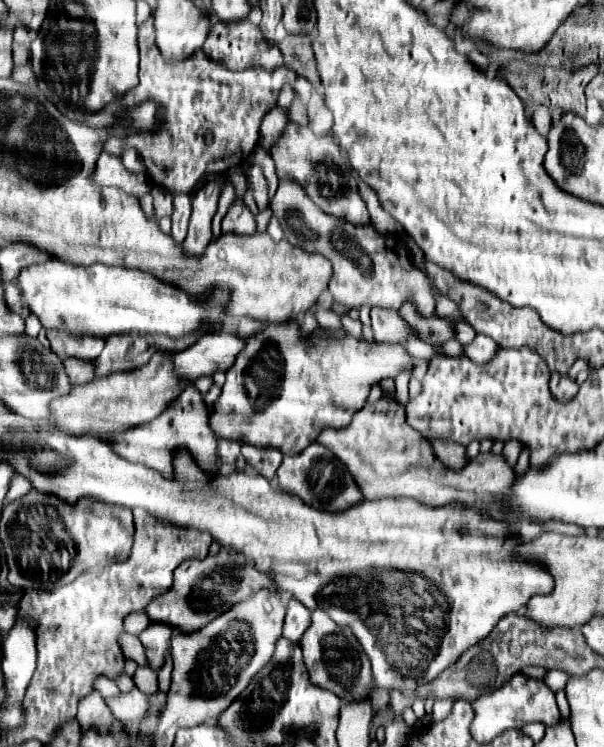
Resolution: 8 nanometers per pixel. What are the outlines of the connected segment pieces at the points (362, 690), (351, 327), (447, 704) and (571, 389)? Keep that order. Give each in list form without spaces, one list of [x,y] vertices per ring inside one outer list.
[[[320,608],[312,612],[312,624],[306,630],[306,636],[302,636],[300,648],[304,652],[304,664],[310,674],[310,682],[318,688],[334,692],[342,700],[366,700],[374,692],[370,662],[356,636],[350,632],[350,628],[334,624],[326,612],[320,612]]]
[[[342,316],[340,322],[342,322],[342,328],[344,328],[348,334],[352,334],[352,336],[356,336],[356,338],[362,336],[362,332],[360,332],[360,330],[362,330],[362,324],[360,324],[358,320],[352,320],[350,316]]]
[[[449,699],[435,701],[432,710],[432,719],[433,721],[440,721],[446,718],[452,709],[453,702]]]
[[[554,372],[550,378],[550,392],[558,402],[570,402],[578,394],[578,384],[574,380],[558,376]]]

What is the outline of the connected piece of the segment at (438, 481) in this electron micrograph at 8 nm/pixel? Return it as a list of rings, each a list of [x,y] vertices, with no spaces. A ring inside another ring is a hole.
[[[362,408],[346,430],[324,428],[316,442],[326,446],[338,460],[342,460],[342,464],[346,464],[366,500],[390,496],[414,498],[432,508],[456,502],[464,506],[478,506],[482,510],[498,510],[504,506],[506,496],[510,496],[510,486],[514,482],[514,472],[506,460],[490,452],[480,454],[462,470],[444,466],[434,456],[426,438],[406,424],[404,412],[374,412],[370,408]]]

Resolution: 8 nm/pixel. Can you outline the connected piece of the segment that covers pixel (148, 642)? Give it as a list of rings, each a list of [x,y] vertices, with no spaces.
[[[152,622],[150,628],[146,628],[138,638],[144,646],[144,654],[149,662],[149,666],[159,671],[164,664],[166,652],[170,648],[172,628],[162,624],[162,622]]]

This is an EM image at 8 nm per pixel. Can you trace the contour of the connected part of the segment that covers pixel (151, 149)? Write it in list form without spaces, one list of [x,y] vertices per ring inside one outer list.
[[[152,16],[138,28],[138,50],[138,86],[122,100],[114,100],[110,108],[94,116],[94,120],[88,120],[88,124],[116,126],[118,108],[156,100],[165,111],[166,128],[158,132],[132,132],[124,138],[124,146],[138,150],[144,158],[148,176],[174,196],[188,194],[206,172],[224,172],[242,164],[260,138],[262,116],[276,106],[288,70],[278,68],[274,74],[262,70],[232,72],[207,57],[188,57],[179,60],[178,64],[166,64],[154,48]]]

